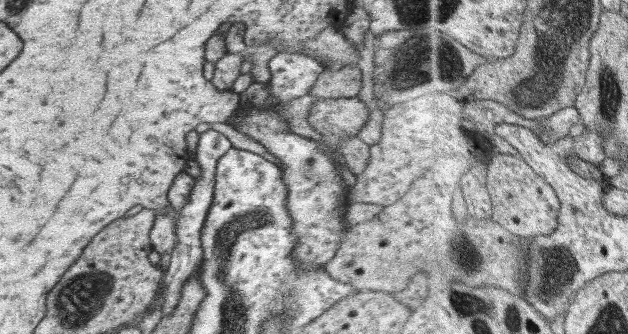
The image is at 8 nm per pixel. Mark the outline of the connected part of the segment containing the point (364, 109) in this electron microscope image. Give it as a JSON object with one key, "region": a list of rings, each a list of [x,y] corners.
{"region":[[[358,97],[319,99],[313,104],[308,115],[308,124],[327,141],[317,142],[319,151],[327,153],[335,167],[339,164],[330,150],[339,150],[340,142],[344,138],[357,136],[369,121],[369,106]]]}

